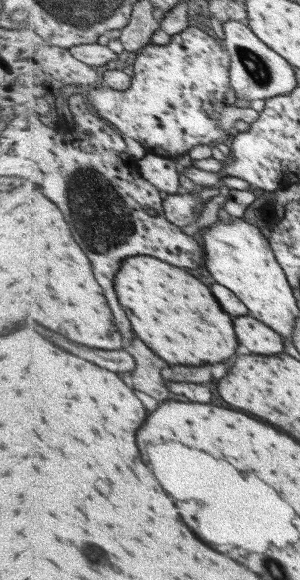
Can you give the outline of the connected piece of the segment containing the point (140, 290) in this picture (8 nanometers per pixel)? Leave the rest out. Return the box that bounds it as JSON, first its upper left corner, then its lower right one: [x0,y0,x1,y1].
[119,256,239,366]

